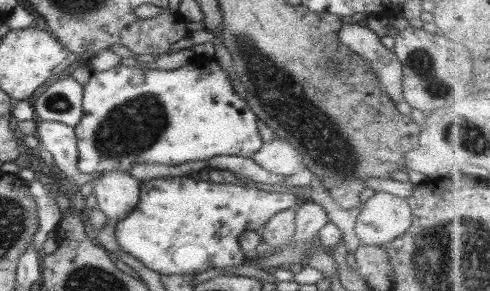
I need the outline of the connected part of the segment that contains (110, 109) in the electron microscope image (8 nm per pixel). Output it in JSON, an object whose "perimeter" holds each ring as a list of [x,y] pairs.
{"perimeter":[[[83,57],[70,70],[70,75],[83,87],[83,115],[75,127],[78,171],[96,177],[106,171],[129,172],[137,163],[176,165],[220,156],[251,158],[265,141],[260,138],[257,116],[234,91],[228,74],[214,57],[208,60],[203,66],[191,63],[172,71],[139,68],[130,62],[108,71],[94,71],[88,58]]]}

